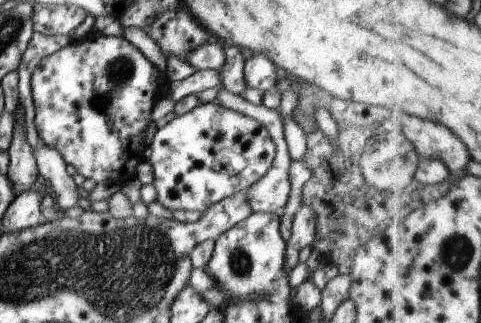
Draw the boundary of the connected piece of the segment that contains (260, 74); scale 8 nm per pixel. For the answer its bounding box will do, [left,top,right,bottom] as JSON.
[243,54,279,92]

